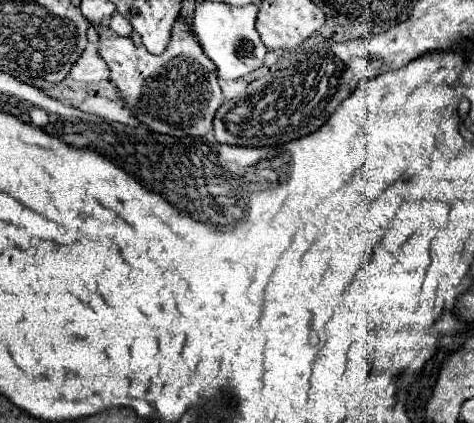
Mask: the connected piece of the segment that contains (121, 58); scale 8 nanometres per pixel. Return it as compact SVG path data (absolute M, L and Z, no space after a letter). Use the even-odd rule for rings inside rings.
M182 17L176 19L172 39L160 55L136 47L130 37L116 35L108 25L96 25L94 29L100 37L98 55L110 69L110 81L118 87L124 107L128 107L142 125L152 133L174 137L206 137L212 131L212 121L224 103L224 95L218 85L216 65L200 47L188 21Z

